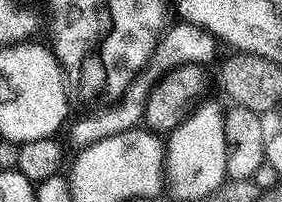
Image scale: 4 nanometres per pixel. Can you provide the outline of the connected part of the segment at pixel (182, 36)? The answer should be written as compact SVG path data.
M195 22L177 24L174 28L173 25L166 27L165 31L161 33L161 39L158 40L151 58L141 68L141 71L134 75L125 95L121 97L119 103L114 107L118 108L114 112L105 112L102 116L91 116L87 120L79 121L70 130L70 138L77 143L76 147L78 149L82 149L89 144L99 142L103 138L111 138L120 132L134 131L144 121L147 98L151 94L153 87L157 85L158 80L179 66L187 66L188 64L209 66L209 63L212 65L218 59L217 48L219 49L217 37L212 36L206 28L201 28Z

